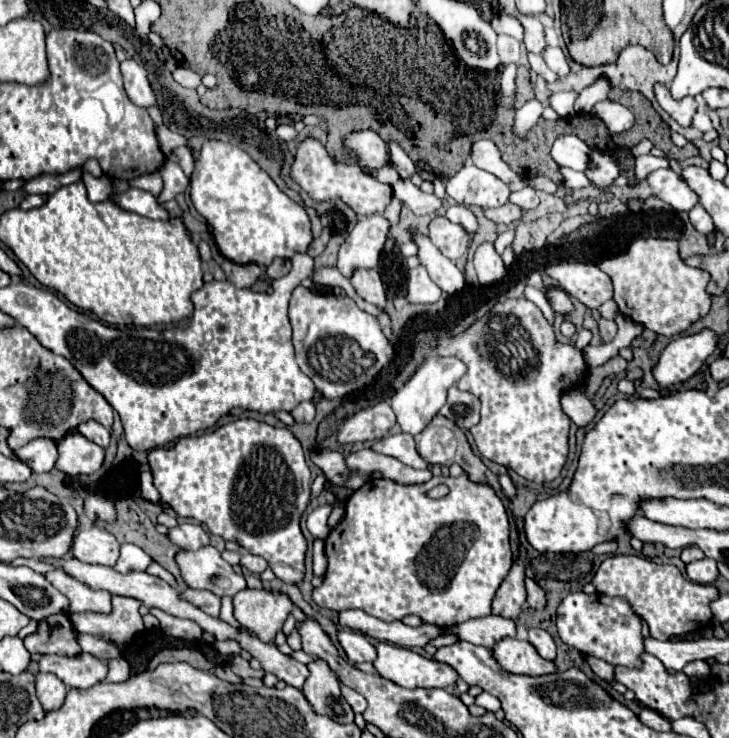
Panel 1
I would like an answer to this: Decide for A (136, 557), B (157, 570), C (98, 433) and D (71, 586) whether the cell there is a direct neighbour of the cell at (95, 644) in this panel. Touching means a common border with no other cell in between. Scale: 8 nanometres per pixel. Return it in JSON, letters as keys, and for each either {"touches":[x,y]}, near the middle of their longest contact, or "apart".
{"A":"apart","B":"apart","C":"apart","D":"apart"}

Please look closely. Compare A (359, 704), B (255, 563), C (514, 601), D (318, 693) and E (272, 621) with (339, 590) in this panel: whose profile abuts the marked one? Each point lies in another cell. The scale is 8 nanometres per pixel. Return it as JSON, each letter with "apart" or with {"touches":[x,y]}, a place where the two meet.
{"A":"apart","B":"apart","C":{"touches":[498,587]},"D":"apart","E":"apart"}

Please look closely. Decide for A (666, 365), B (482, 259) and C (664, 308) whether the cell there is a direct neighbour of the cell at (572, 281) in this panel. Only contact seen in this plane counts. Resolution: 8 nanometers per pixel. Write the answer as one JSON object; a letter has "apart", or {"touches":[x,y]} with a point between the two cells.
{"A":"apart","B":"apart","C":{"touches":[609,276]}}

